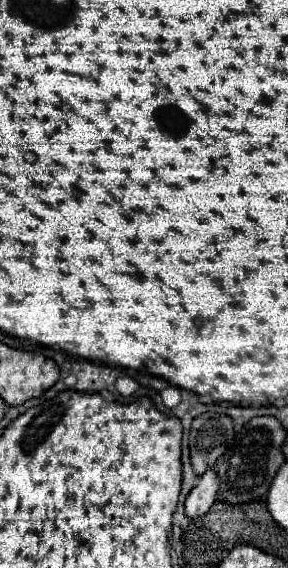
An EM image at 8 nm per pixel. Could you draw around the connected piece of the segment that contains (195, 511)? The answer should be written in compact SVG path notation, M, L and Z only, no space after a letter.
M209 469L205 475L201 475L199 485L185 499L185 515L189 519L205 515L217 499L217 489L219 489L219 477L215 469Z

